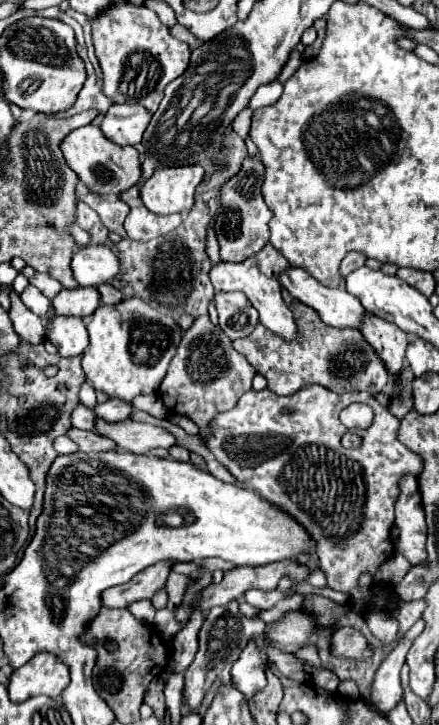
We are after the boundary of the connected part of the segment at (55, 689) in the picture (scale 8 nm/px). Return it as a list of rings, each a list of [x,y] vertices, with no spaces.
[[[39,653],[9,677],[9,699],[23,703],[35,695],[59,697],[69,685],[69,669],[51,653]]]

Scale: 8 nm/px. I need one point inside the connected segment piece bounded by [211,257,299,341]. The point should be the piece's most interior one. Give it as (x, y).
(265, 294)

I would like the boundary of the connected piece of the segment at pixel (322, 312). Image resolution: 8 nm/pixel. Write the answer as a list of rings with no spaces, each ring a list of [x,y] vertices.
[[[291,267],[289,271],[281,273],[279,277],[279,283],[295,297],[299,299],[301,303],[313,307],[321,321],[329,327],[337,327],[337,329],[361,329],[361,323],[365,319],[365,309],[363,305],[359,305],[359,299],[357,297],[351,297],[351,293],[347,293],[343,287],[337,287],[337,289],[329,289],[329,287],[323,287],[319,281],[315,281],[307,271],[299,269],[299,267]]]

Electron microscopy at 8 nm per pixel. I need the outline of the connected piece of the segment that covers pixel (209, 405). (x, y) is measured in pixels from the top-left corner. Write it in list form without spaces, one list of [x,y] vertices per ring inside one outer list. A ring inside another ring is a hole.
[[[207,315],[197,317],[193,325],[183,333],[177,353],[169,363],[169,371],[159,387],[159,397],[171,413],[191,417],[197,427],[205,429],[215,413],[231,409],[237,399],[251,389],[255,369],[247,359],[231,347],[231,339],[215,327]]]

